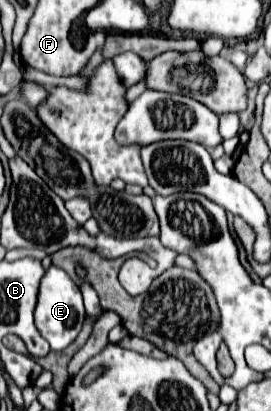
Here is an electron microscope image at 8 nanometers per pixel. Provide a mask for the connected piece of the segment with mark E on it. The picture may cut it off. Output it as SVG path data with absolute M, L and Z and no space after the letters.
M51 265L45 271L41 279L41 287L39 287L39 299L35 307L37 331L49 341L53 351L63 351L79 335L83 319L85 319L85 307L83 307L83 297L81 297L79 287L71 281L71 277L63 269Z

